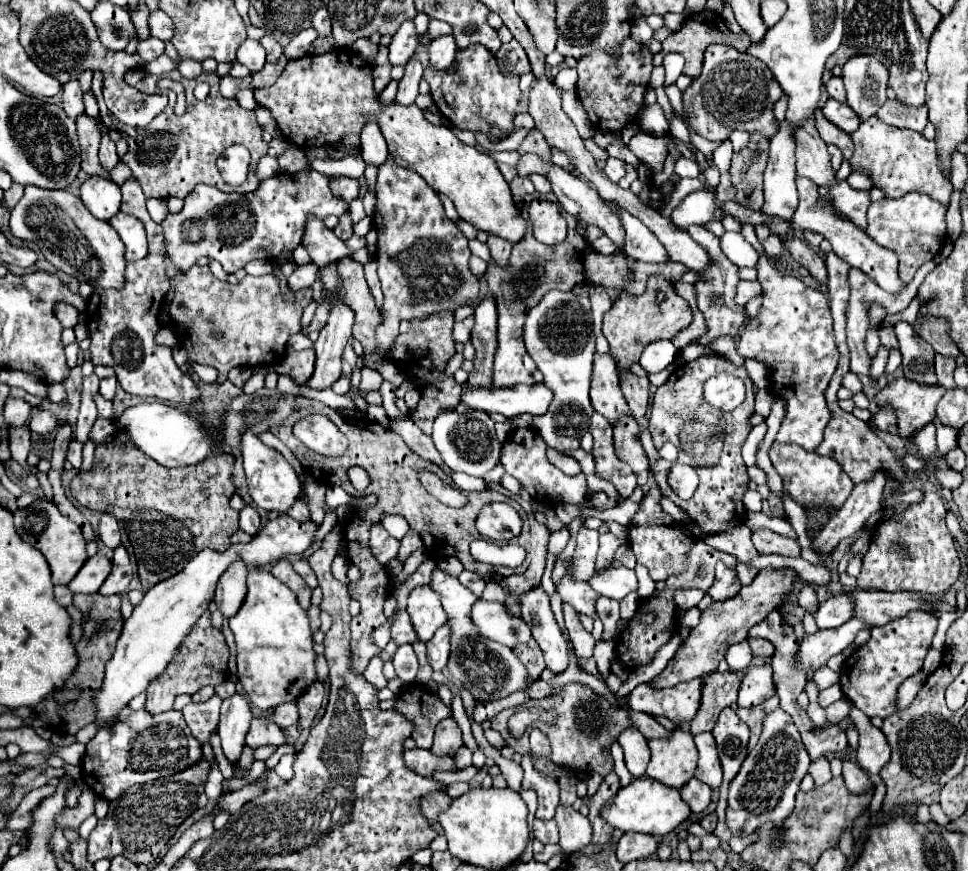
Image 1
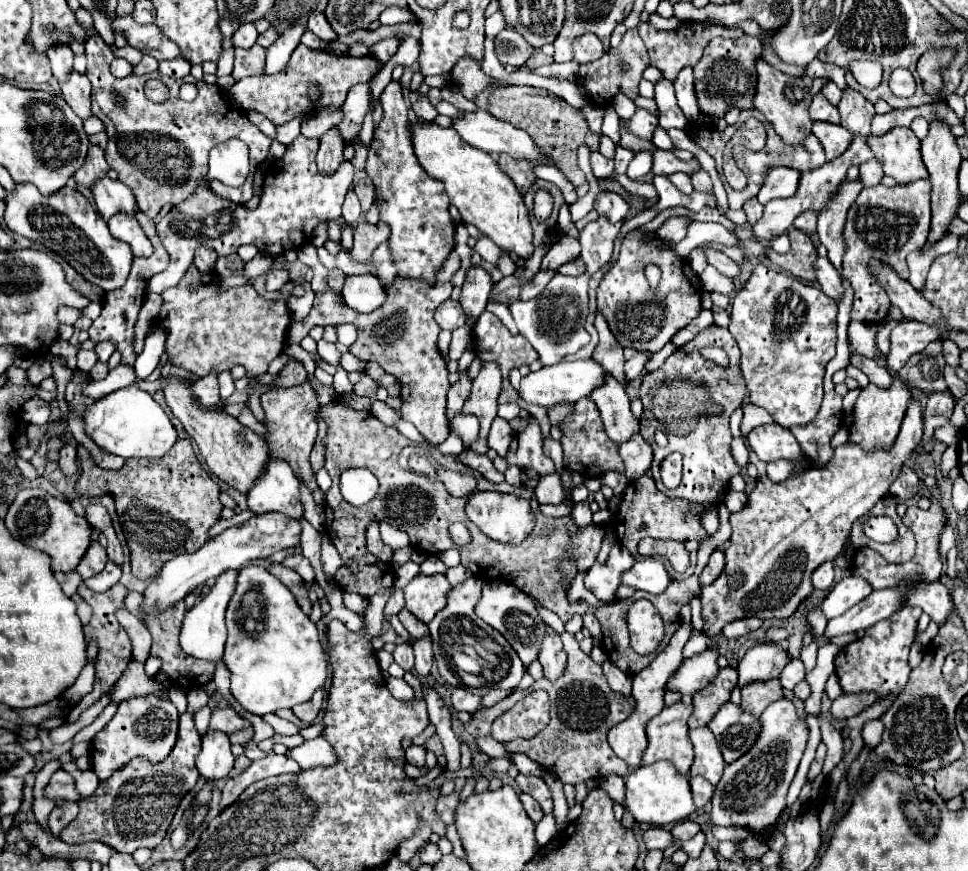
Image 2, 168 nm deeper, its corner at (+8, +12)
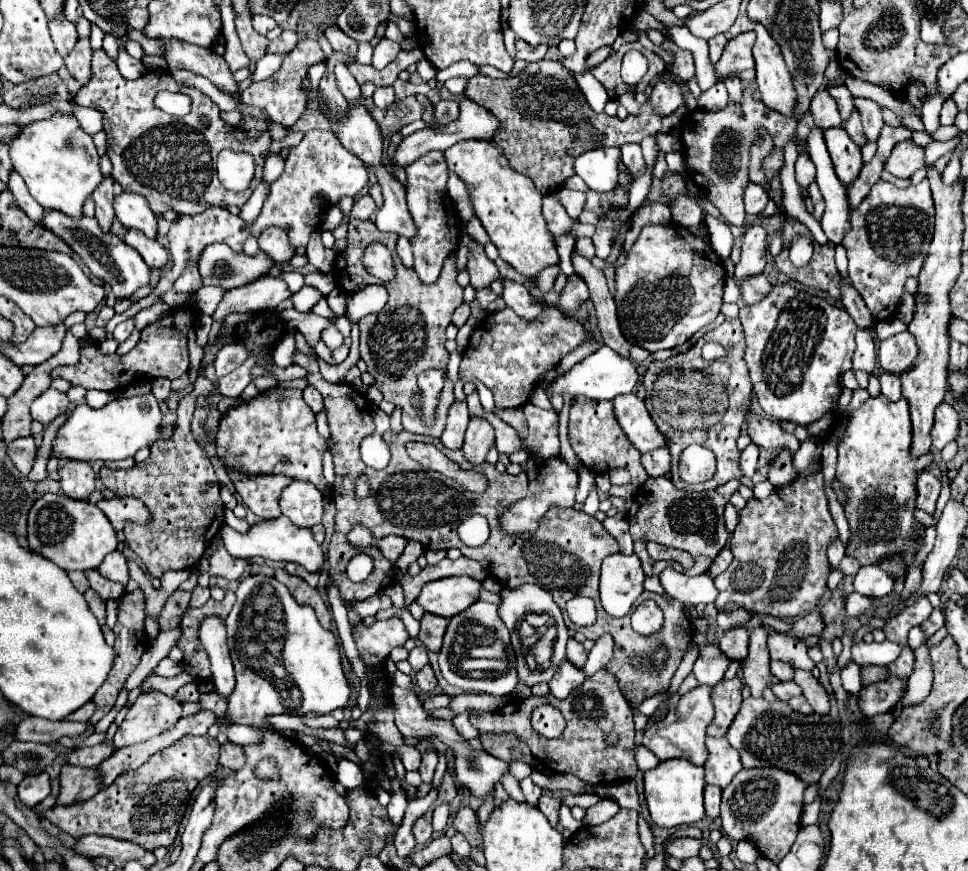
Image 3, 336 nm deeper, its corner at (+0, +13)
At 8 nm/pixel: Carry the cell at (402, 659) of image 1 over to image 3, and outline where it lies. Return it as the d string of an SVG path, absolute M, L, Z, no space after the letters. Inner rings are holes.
M416 646L412 652L410 652L410 656L408 656L408 662L410 662L410 666L412 666L412 670L414 672L418 672L424 664L428 664L428 656L426 656L426 648L424 646Z

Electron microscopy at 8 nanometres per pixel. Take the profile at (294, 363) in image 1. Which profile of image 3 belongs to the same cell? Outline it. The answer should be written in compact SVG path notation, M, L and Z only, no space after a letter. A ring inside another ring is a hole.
M306 386L306 388L304 388L304 400L306 400L306 404L308 404L314 412L320 412L320 410L322 410L322 396L320 396L320 392L318 392L316 388Z

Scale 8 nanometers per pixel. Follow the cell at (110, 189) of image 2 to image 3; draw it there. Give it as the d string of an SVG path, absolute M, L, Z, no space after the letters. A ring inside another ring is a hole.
M122 192L114 198L114 212L116 218L126 226L126 228L138 228L146 236L156 238L156 216L148 208L148 202L144 196L136 192Z

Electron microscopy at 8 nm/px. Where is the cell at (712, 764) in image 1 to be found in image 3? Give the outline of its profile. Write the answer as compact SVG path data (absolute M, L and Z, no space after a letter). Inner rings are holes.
M706 736L706 748L708 748L708 760L704 764L706 782L720 788L728 786L730 780L742 770L742 762L736 748L732 748L726 738L714 736Z

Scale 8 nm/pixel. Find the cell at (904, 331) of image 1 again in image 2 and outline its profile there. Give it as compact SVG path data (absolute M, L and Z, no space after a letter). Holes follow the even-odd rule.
M938 341L938 349L928 347L924 353L912 355L904 365L904 369L900 369L900 377L904 383L908 383L914 389L950 393L942 375L944 365L946 365L944 349L942 349L942 343Z

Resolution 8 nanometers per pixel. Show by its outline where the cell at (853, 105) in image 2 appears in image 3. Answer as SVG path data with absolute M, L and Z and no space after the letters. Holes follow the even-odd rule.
M854 108L854 112L850 114L848 122L846 122L846 132L850 134L850 138L856 142L856 144L864 144L864 134L862 134L862 120L860 120L860 112Z

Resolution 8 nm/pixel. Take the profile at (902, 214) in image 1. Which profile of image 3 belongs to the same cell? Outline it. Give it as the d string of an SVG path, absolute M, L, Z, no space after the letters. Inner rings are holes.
M928 178L918 186L908 186L904 190L878 180L850 216L850 230L842 240L842 246L848 252L848 276L876 322L888 320L896 314L900 296L904 294L904 282L916 278L922 268L932 240L932 204Z

